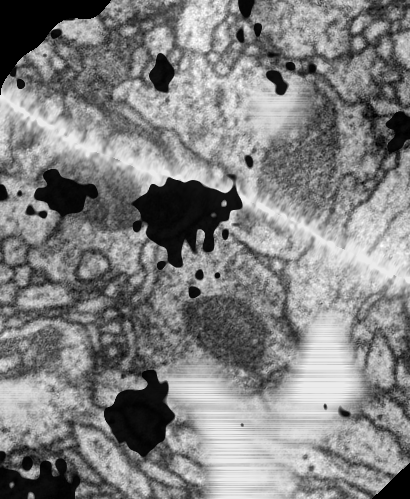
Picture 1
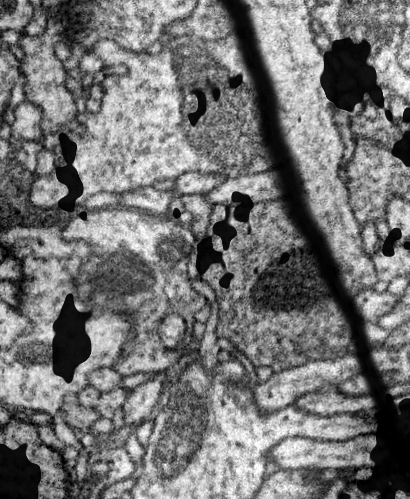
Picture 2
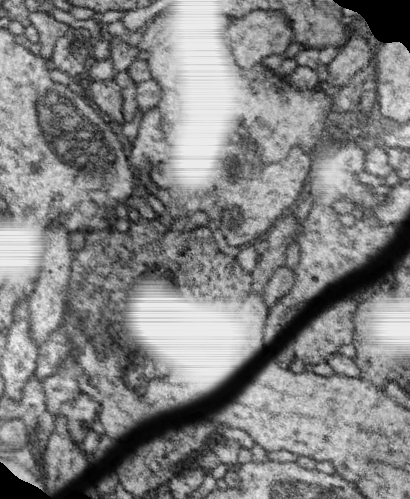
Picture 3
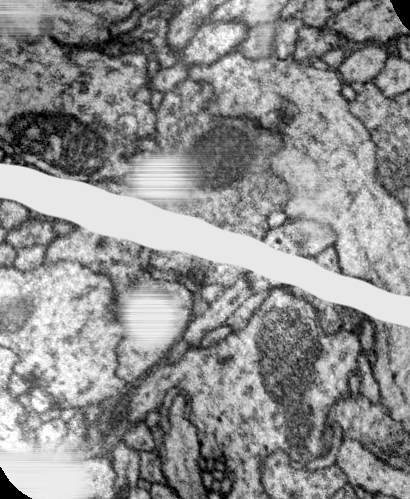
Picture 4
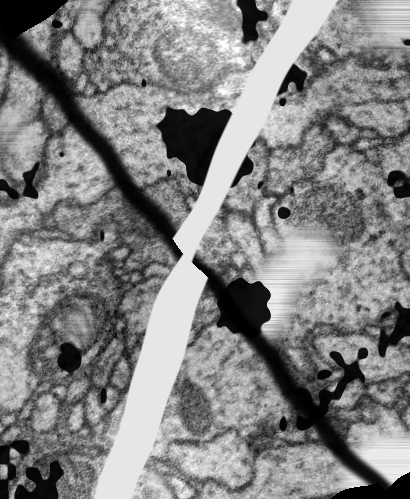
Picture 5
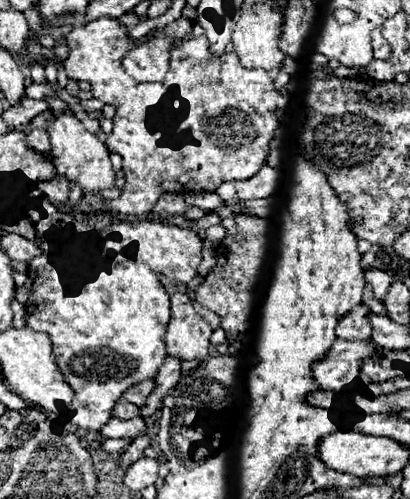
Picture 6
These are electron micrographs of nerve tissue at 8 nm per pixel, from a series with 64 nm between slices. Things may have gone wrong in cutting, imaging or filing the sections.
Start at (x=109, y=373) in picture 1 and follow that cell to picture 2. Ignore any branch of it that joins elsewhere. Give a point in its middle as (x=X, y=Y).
(x=281, y=389)

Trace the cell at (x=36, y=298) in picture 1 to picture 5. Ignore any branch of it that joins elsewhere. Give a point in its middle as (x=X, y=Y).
(x=77, y=391)

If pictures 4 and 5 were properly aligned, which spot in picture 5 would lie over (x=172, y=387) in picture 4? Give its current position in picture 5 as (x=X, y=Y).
(x=308, y=341)

